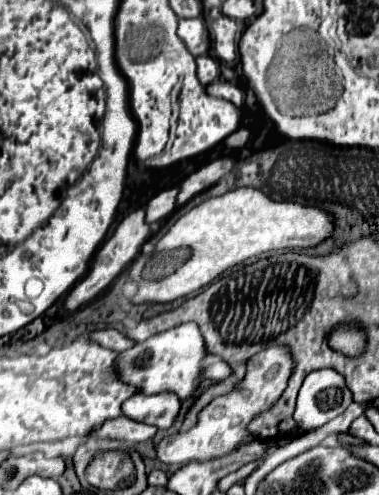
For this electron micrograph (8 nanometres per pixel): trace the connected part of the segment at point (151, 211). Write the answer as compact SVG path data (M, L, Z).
M177 187L159 191L145 207L145 219L149 225L165 219L167 215L171 215L175 211L175 197L177 197Z

